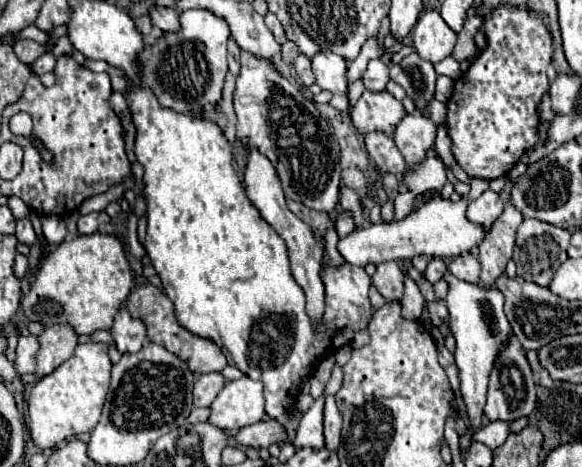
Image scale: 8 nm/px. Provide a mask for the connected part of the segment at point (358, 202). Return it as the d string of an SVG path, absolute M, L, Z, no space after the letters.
M343 186L340 188L339 204L342 209L354 212L356 227L361 227L364 223L362 197L354 190Z

